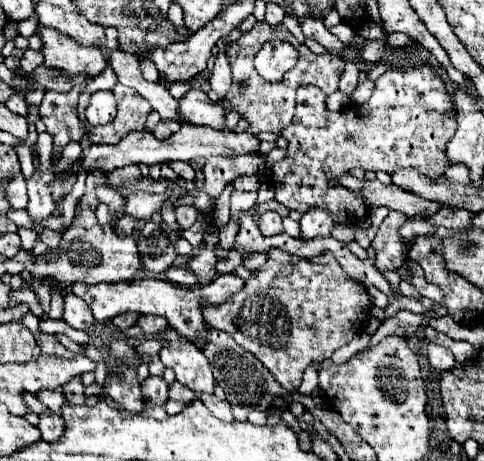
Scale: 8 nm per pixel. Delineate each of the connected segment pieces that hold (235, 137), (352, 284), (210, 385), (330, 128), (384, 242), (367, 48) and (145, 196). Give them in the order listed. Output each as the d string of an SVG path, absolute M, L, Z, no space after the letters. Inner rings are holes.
M182 124L182 128L172 134L166 140L154 138L150 132L130 132L122 142L108 146L108 144L94 144L88 152L80 156L80 162L68 168L68 172L78 172L80 164L84 164L86 170L116 170L120 166L128 164L156 164L156 162L170 162L170 160L196 160L196 158L208 158L208 156L232 156L232 154L256 154L258 152L258 138L246 132L234 134L228 130L214 130L210 126L198 126L198 124Z
M272 248L268 252L266 264L260 266L250 276L250 280L246 280L244 288L238 294L232 294L226 302L216 306L214 304L202 306L202 314L210 326L218 330L226 330L236 340L236 344L252 352L272 372L272 376L282 384L282 388L298 390L302 382L302 372L308 368L308 364L322 362L330 358L334 350L348 344L354 338L354 334L362 328L364 320L368 320L370 306L372 302L368 298L366 286L352 280L340 268L340 264L334 260L332 254L326 252L306 260L300 256L292 256L284 250ZM282 294L290 294L290 302L284 306L282 306Z
M166 330L160 340L164 342L160 350L160 360L166 368L172 368L176 372L176 380L188 386L196 394L196 398L200 398L204 392L212 394L216 380L202 350L182 340L182 336L174 330Z
M414 66L404 70L390 70L376 80L376 90L372 98L364 104L350 104L338 112L330 112L326 108L326 94L316 86L300 86L296 98L296 116L294 122L282 130L282 136L288 140L286 156L274 162L268 178L274 184L276 200L284 204L288 210L296 210L306 214L312 208L324 208L334 224L356 226L362 218L368 216L368 208L360 196L354 196L352 190L340 184L340 178L348 174L352 168L362 170L384 170L394 174L400 168L414 168L428 176L430 180L438 180L448 168L446 144L456 134L456 108L452 96L446 90L442 78L430 68Z
M390 212L378 228L372 246L376 248L376 268L384 274L386 270L396 270L406 260L406 248L412 246L412 240L402 238L400 228L408 220L402 212Z
M368 40L360 52L360 60L362 62L380 62L380 56L382 56L382 50L384 50L384 40Z
M170 182L164 194L149 194L141 191L131 195L127 200L123 215L129 214L138 220L150 219L154 212L160 210L164 201L172 196L174 188L174 183Z

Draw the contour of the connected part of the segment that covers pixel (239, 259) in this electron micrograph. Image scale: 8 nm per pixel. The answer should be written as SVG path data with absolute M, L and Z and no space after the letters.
M232 248L232 250L228 252L228 258L216 262L216 272L218 272L218 274L232 272L232 270L236 270L238 266L242 266L242 264L244 264L244 258L248 258L248 256L250 256L248 252L240 252L240 250Z

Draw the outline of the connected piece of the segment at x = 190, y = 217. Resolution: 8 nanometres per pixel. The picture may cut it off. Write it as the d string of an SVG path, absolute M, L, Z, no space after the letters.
M186 205L176 208L175 216L181 231L187 230L195 223L197 212L195 208Z

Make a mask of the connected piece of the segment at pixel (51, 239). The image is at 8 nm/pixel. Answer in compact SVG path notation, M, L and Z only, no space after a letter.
M42 230L42 232L38 234L38 242L44 242L50 250L52 250L52 248L58 248L58 244L60 244L60 232Z

